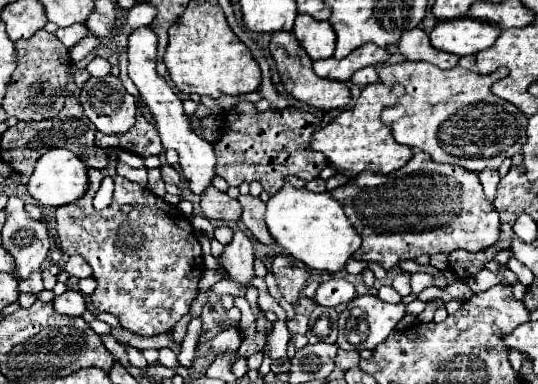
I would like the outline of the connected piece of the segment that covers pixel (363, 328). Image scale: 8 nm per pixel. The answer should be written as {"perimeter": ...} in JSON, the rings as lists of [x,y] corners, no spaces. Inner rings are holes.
{"perimeter":[[[372,294],[354,298],[352,302],[348,302],[346,310],[340,314],[340,320],[338,320],[340,334],[338,334],[336,346],[340,346],[342,350],[364,350],[364,348],[372,350],[396,328],[396,324],[402,320],[404,312],[406,312],[404,302],[388,304],[388,302],[382,302],[378,296],[372,296]]]}

